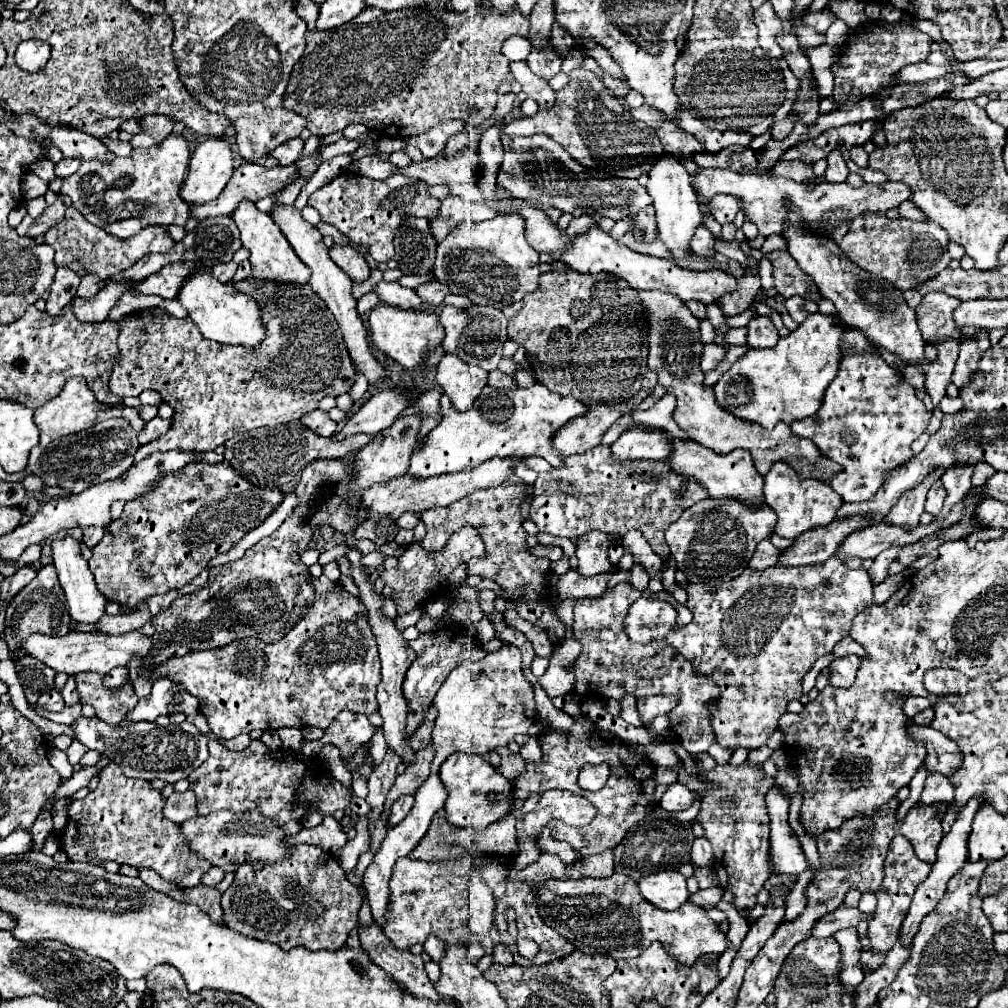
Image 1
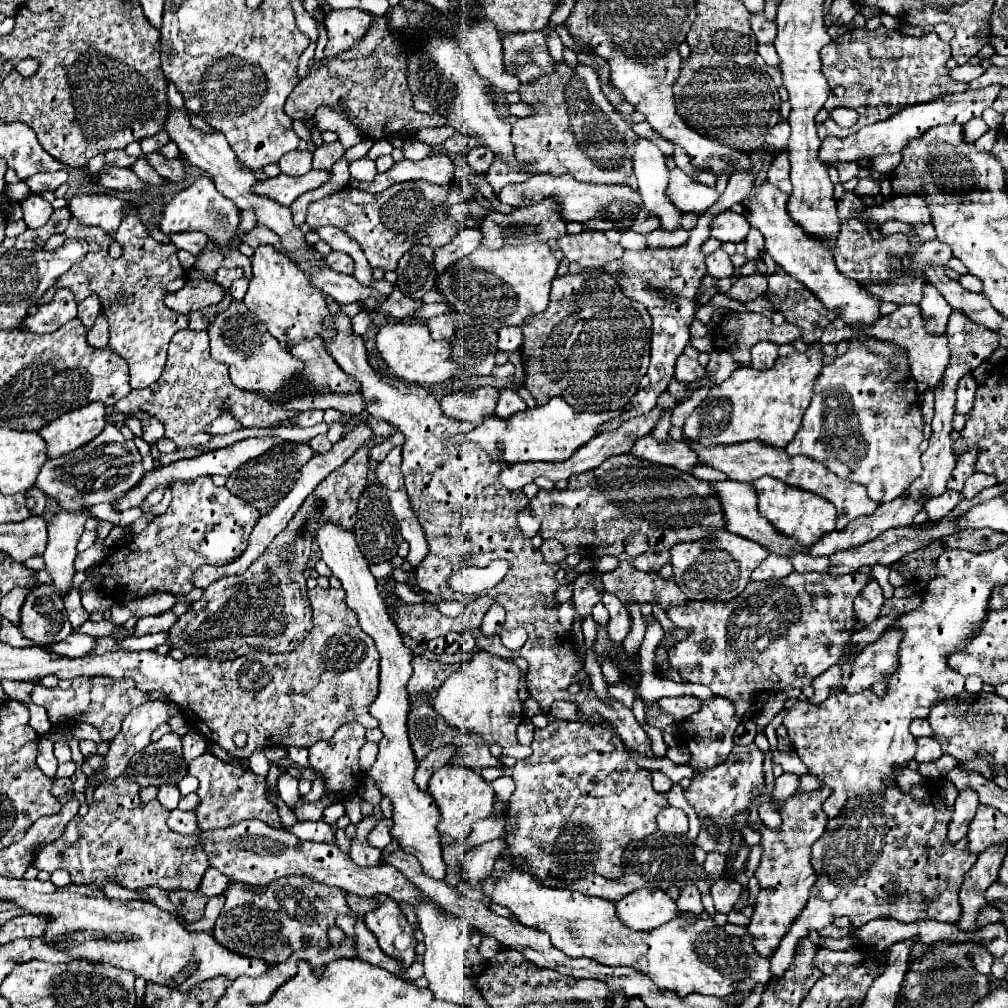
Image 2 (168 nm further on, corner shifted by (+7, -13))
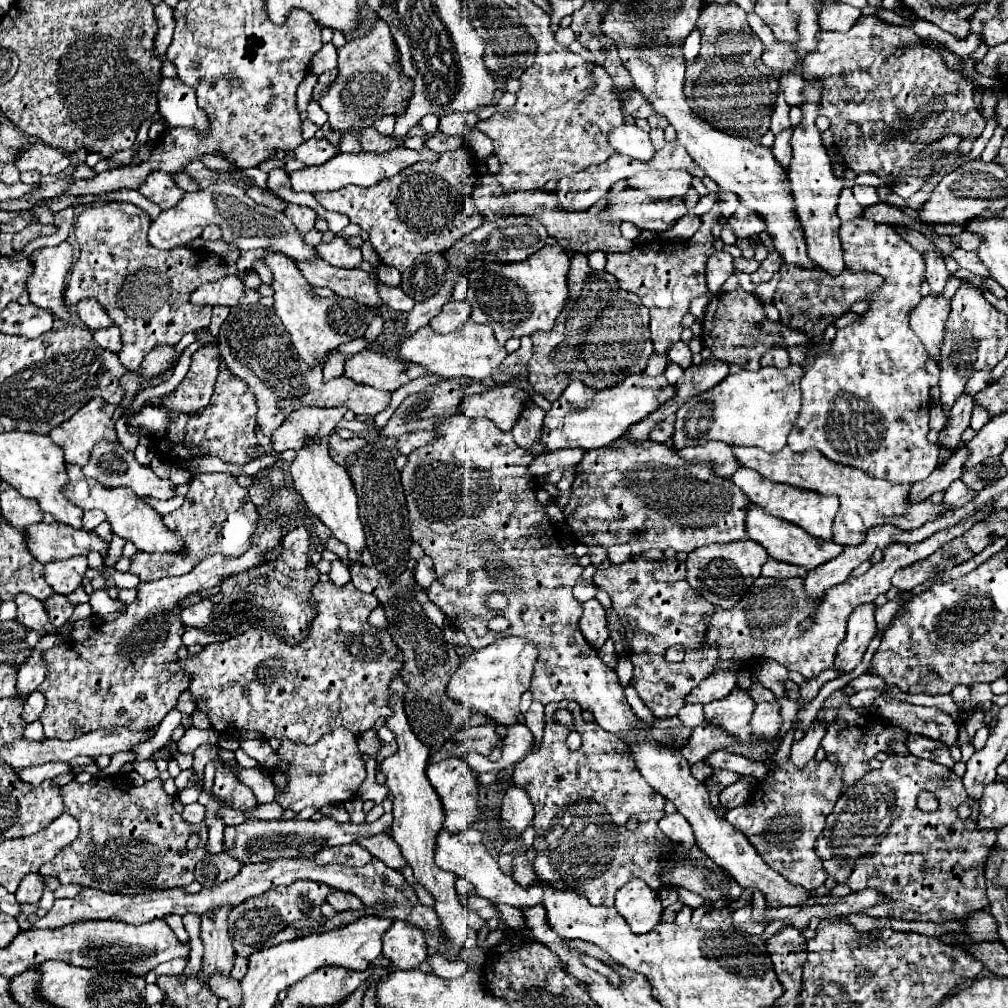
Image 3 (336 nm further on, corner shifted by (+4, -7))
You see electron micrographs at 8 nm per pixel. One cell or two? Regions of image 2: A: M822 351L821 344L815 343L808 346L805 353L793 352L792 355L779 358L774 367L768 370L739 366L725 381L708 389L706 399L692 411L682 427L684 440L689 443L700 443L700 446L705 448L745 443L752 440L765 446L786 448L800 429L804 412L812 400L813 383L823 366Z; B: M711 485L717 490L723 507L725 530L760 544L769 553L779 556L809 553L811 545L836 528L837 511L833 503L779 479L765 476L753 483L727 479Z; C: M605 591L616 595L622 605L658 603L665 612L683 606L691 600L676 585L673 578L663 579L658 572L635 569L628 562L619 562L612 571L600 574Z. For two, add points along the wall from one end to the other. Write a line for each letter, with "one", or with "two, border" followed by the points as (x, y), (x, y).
A: one
B: two, border (753, 483), (752, 487), (757, 498), (757, 511), (781, 533), (803, 543), (808, 548)
C: one

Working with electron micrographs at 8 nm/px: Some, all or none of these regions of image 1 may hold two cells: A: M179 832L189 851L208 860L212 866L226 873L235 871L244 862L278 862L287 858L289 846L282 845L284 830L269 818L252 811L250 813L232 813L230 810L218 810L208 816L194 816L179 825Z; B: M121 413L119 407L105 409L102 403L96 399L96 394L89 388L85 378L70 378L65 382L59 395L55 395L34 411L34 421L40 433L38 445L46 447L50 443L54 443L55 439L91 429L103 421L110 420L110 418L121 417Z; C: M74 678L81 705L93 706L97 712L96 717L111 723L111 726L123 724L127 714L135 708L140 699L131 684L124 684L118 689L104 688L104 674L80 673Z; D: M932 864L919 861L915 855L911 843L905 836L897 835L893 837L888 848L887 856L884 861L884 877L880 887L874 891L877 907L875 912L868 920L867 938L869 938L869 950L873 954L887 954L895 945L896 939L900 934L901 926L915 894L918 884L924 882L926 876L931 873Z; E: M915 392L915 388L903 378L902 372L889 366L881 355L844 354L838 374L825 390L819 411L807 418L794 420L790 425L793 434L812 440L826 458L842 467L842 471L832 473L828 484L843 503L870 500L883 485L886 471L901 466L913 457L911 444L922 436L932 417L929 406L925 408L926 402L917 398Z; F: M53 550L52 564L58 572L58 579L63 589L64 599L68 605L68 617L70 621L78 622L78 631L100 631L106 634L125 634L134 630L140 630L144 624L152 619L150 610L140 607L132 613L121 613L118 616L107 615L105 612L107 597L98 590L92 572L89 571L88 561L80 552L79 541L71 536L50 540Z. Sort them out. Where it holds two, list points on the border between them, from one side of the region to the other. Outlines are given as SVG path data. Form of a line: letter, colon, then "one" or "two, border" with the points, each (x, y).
A: one
B: one
C: one
D: one
E: one
F: two, border (105, 613), (94, 625), (79, 623)

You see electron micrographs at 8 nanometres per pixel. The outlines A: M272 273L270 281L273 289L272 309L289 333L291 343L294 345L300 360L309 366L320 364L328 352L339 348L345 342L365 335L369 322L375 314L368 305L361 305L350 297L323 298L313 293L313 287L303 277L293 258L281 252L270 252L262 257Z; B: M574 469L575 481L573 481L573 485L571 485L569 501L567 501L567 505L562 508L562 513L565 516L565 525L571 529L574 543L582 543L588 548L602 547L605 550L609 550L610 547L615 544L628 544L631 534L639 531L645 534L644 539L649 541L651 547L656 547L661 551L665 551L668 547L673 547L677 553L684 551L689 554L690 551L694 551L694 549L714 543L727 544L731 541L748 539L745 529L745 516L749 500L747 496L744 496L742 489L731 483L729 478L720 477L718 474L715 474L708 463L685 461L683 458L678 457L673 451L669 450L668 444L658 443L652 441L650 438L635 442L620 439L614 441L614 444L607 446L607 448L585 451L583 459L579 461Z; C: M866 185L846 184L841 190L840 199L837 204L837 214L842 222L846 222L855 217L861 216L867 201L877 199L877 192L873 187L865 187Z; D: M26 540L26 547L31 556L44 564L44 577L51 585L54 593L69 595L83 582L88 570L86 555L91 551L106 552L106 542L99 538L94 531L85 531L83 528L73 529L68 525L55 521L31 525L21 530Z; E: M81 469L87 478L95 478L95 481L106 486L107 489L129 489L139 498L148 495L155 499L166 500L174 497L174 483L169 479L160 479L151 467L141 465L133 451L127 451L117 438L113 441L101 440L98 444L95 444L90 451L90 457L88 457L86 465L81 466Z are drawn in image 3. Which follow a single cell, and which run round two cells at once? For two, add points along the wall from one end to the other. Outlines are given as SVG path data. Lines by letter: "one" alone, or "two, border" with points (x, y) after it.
A: one
B: one
C: two, border (851, 185), (854, 198), (863, 207)
D: two, border (85, 556), (76, 555), (51, 560), (44, 564)
E: one

